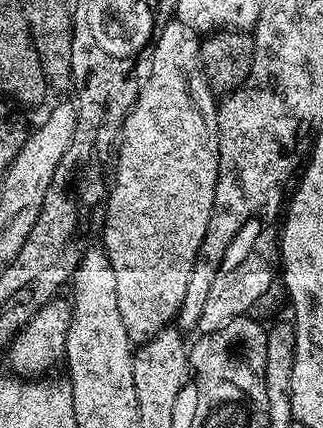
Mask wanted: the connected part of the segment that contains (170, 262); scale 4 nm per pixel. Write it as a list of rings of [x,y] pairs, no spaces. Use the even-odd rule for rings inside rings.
[[[177,17],[169,19],[160,28],[150,51],[152,68],[148,71],[148,80],[136,104],[131,104],[124,117],[124,126],[120,129],[118,146],[114,151],[116,176],[110,179],[102,247],[114,269],[118,313],[122,313],[122,321],[133,341],[151,339],[177,318],[214,209],[218,181],[218,99],[208,86],[202,69],[200,41],[198,32]]]

